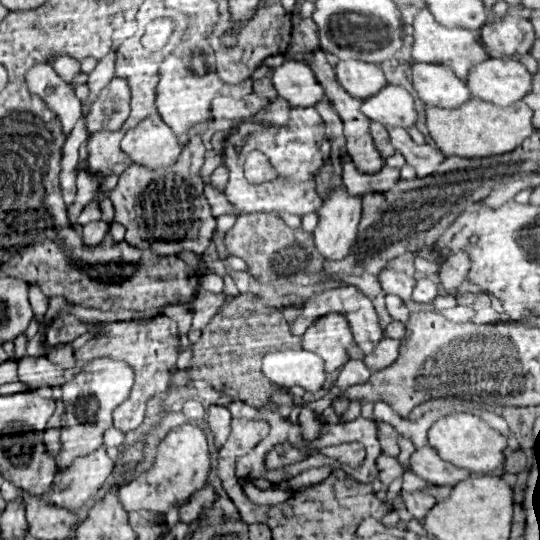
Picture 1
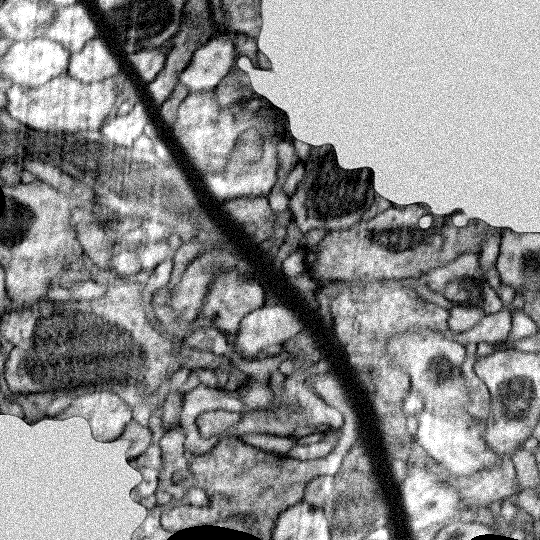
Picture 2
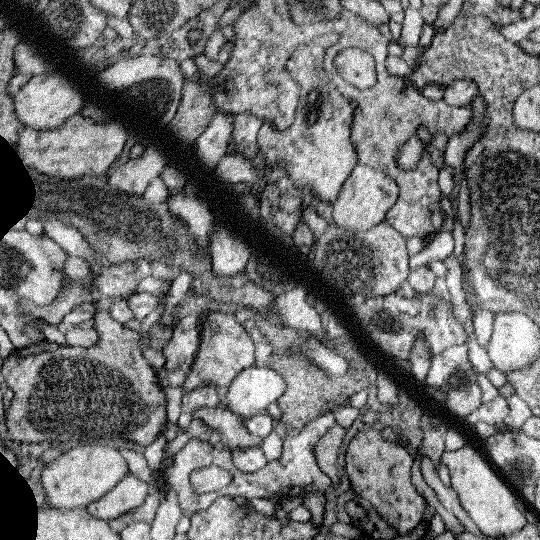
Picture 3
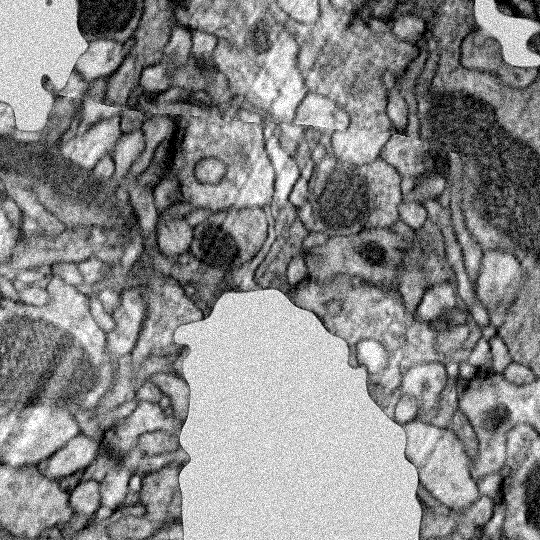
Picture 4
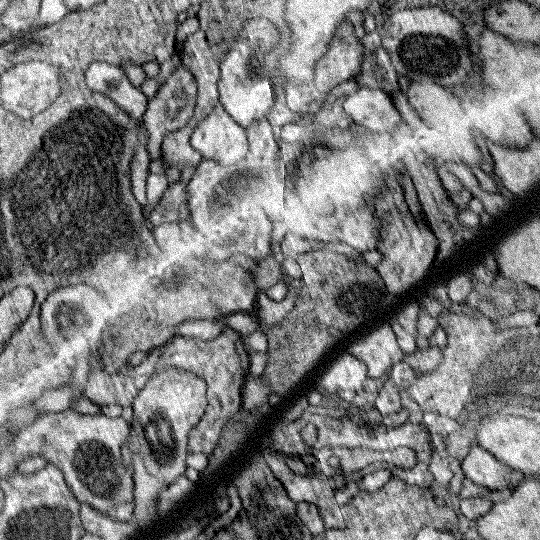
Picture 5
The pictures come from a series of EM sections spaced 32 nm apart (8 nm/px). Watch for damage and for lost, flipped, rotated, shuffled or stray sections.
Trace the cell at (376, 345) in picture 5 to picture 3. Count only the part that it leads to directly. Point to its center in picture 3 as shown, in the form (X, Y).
(225, 351)

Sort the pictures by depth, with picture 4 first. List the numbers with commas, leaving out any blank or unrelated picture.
4, 3, 2, 1, 5

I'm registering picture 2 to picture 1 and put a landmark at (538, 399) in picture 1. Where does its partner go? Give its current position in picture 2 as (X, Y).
(16, 386)

